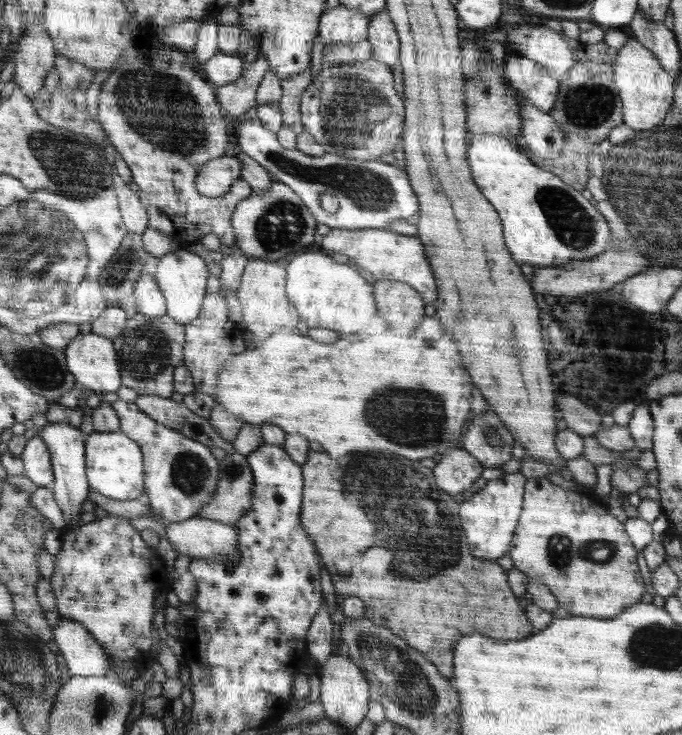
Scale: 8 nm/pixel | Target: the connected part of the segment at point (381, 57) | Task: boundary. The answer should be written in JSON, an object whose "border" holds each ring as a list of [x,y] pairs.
{"border":[[[386,10],[370,17],[368,38],[372,47],[372,58],[389,67],[399,62],[400,42],[396,25]]]}

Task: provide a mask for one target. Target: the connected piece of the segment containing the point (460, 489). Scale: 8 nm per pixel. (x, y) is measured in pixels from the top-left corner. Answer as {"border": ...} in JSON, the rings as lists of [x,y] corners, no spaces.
{"border":[[[460,447],[445,453],[434,463],[434,472],[442,490],[450,494],[462,494],[469,489],[482,472],[478,461],[477,457]]]}

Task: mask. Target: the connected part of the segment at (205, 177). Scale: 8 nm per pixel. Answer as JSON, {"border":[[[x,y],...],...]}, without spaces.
{"border":[[[226,155],[200,168],[197,186],[212,197],[220,197],[226,194],[230,186],[236,184],[238,179],[240,179],[240,159]]]}

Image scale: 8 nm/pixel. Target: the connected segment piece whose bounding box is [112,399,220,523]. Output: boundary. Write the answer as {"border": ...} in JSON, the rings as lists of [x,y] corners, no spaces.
{"border":[[[119,399],[112,406],[119,412],[121,418],[121,431],[132,437],[134,441],[141,444],[145,453],[146,462],[146,494],[150,508],[162,516],[167,523],[182,522],[196,517],[198,512],[210,502],[217,492],[217,486],[220,482],[220,461],[212,455],[210,446],[202,444],[200,441],[194,441],[176,429],[167,428],[159,424],[148,413],[142,411],[138,403],[126,402]]]}

